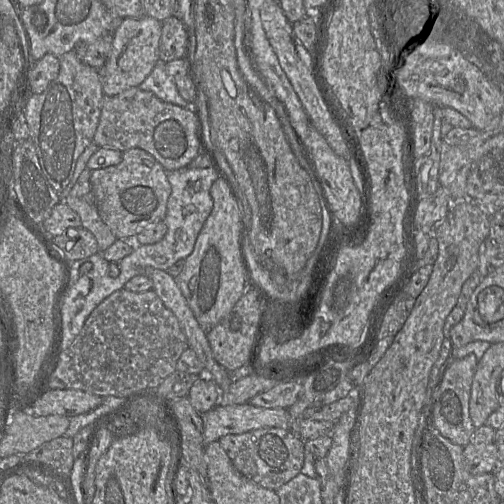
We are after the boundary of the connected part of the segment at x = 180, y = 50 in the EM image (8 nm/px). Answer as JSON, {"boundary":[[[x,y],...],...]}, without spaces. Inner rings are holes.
{"boundary":[[[170,16],[161,25],[159,59],[166,63],[186,58],[189,37],[183,21],[177,17]]]}

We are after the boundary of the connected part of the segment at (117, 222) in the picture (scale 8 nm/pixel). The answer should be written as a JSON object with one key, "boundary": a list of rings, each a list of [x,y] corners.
{"boundary":[[[141,148],[122,152],[119,164],[92,170],[90,185],[102,221],[116,239],[134,239],[149,226],[163,222],[171,185],[162,165]]]}

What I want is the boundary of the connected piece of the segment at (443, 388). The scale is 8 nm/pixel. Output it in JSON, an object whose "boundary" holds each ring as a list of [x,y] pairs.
{"boundary":[[[469,354],[461,359],[453,359],[445,370],[440,386],[433,394],[434,400],[430,410],[429,420],[432,429],[437,429],[442,436],[452,443],[466,446],[470,443],[471,436],[475,431],[470,417],[469,403],[473,377],[477,370],[477,358]]]}

